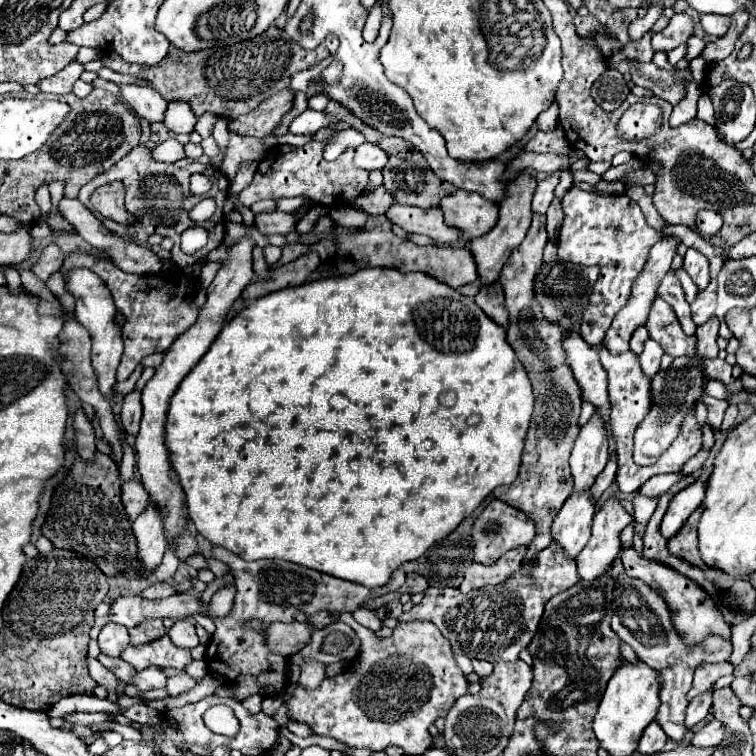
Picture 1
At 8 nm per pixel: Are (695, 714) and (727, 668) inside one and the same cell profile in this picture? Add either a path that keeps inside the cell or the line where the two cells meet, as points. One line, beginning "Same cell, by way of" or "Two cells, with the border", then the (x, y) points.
Two cells, with the border (690, 700), (693, 700), (695, 697), (698, 697), (702, 694), (706, 694), (707, 691), (712, 690)

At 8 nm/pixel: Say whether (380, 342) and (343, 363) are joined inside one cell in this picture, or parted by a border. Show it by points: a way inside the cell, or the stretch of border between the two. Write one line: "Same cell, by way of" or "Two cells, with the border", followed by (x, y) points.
Same cell, by way of (363, 355)

